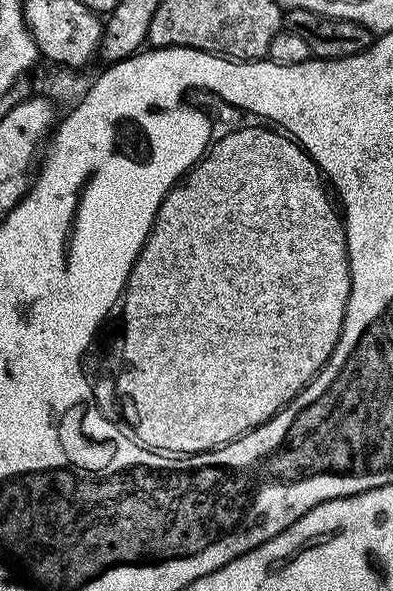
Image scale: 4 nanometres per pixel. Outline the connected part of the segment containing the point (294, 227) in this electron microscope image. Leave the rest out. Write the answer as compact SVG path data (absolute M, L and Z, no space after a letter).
M249 130L249 133L234 133L233 137L225 138L213 150L207 164L191 169L189 181L185 181L181 189L166 192L157 218L149 228L149 238L139 251L125 284L130 315L129 369L125 369L125 377L121 377L121 393L125 393L125 413L129 413L133 429L137 429L149 445L161 445L161 449L209 449L209 445L234 441L233 433L241 433L241 429L249 429L249 425L257 425L257 421L265 423L265 417L269 417L281 401L289 401L289 397L297 393L297 385L301 385L305 377L314 377L335 351L349 302L345 289L351 289L351 277L345 277L347 270L341 225L337 225L329 201L321 197L321 185L317 185L313 165L309 165L289 141L281 141L281 137L273 137L272 133Z

